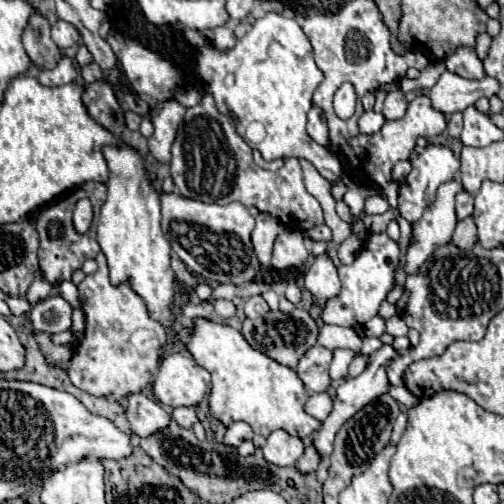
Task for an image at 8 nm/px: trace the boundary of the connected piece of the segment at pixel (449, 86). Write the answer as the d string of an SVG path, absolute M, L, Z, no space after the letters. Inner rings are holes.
M445 71L439 77L439 81L425 91L425 95L431 99L433 109L441 111L447 117L455 111L463 111L465 107L473 105L479 97L493 97L497 93L499 93L499 81L493 77L485 77L481 81L469 81L449 71Z

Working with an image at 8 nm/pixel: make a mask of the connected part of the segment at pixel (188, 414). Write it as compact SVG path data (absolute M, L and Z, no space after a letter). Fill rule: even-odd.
M185 407L173 409L173 419L175 419L175 421L177 421L177 425L179 425L179 427L183 427L183 429L191 429L191 427L197 423L195 409L185 409Z

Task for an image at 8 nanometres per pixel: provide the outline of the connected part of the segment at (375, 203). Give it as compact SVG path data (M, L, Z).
M373 195L365 201L365 213L367 215L375 215L375 213L385 213L389 209L389 205L383 201L381 195Z

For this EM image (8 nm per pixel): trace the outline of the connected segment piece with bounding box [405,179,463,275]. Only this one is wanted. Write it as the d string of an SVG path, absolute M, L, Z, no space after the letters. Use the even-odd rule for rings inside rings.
M449 181L439 187L437 199L429 205L419 223L413 225L413 243L405 255L405 273L419 273L419 267L433 255L435 249L451 241L457 225L455 195L463 191L459 181Z

